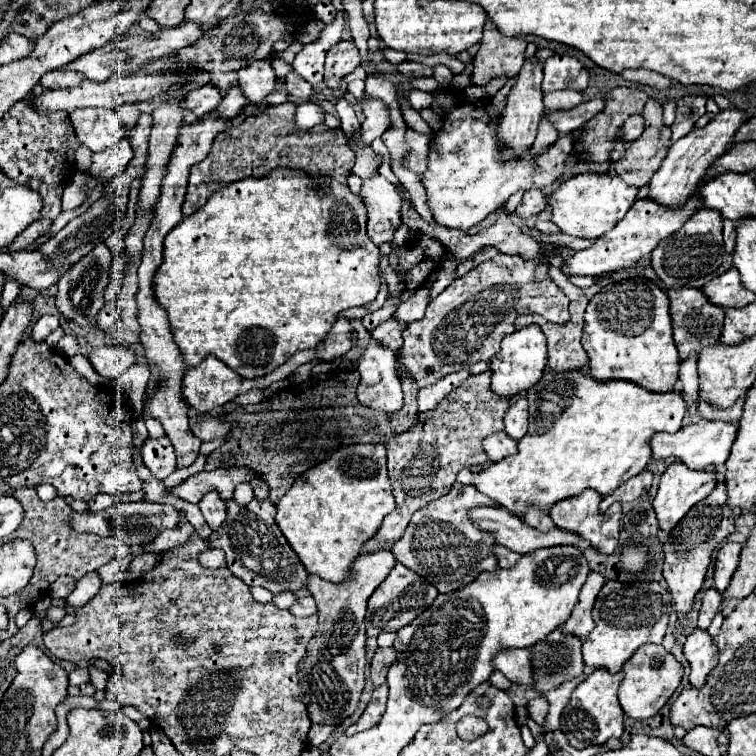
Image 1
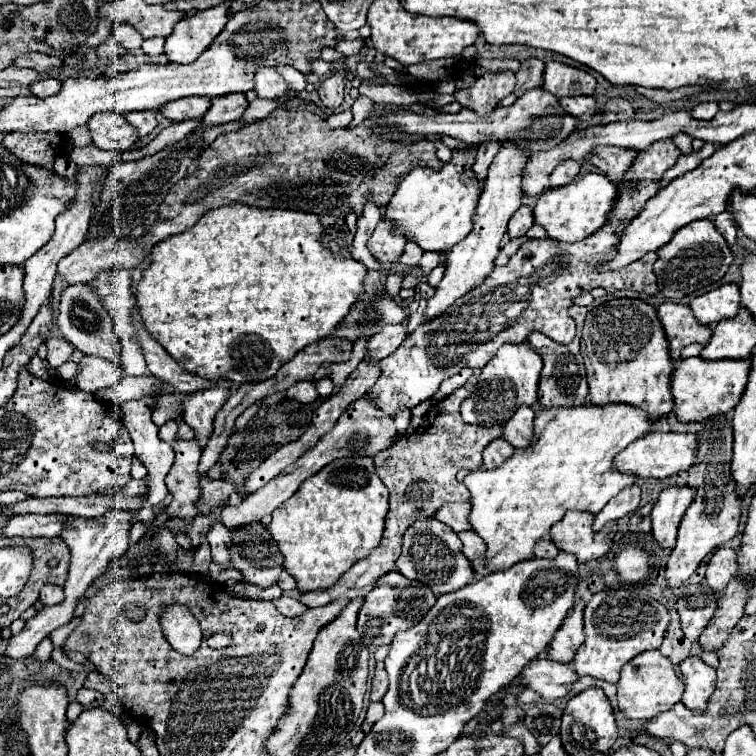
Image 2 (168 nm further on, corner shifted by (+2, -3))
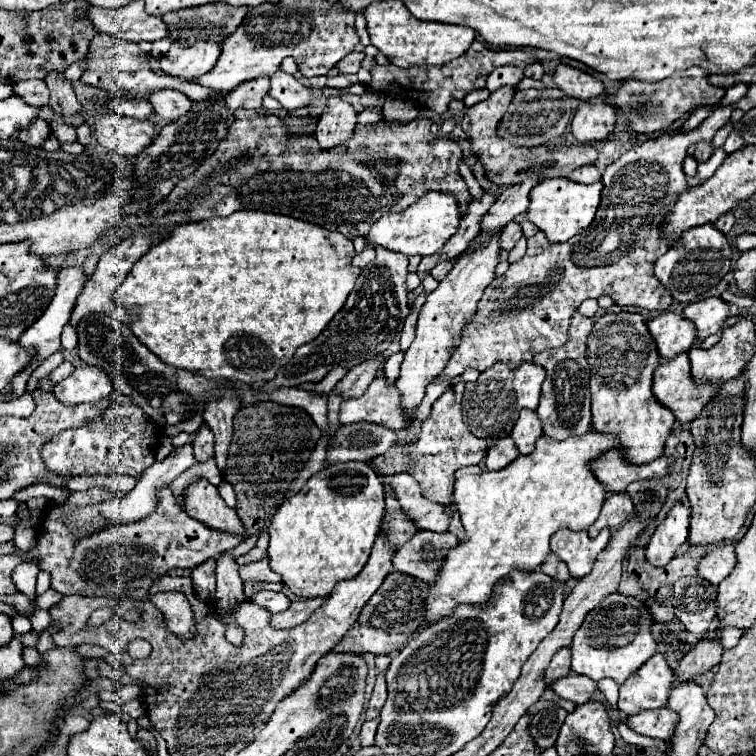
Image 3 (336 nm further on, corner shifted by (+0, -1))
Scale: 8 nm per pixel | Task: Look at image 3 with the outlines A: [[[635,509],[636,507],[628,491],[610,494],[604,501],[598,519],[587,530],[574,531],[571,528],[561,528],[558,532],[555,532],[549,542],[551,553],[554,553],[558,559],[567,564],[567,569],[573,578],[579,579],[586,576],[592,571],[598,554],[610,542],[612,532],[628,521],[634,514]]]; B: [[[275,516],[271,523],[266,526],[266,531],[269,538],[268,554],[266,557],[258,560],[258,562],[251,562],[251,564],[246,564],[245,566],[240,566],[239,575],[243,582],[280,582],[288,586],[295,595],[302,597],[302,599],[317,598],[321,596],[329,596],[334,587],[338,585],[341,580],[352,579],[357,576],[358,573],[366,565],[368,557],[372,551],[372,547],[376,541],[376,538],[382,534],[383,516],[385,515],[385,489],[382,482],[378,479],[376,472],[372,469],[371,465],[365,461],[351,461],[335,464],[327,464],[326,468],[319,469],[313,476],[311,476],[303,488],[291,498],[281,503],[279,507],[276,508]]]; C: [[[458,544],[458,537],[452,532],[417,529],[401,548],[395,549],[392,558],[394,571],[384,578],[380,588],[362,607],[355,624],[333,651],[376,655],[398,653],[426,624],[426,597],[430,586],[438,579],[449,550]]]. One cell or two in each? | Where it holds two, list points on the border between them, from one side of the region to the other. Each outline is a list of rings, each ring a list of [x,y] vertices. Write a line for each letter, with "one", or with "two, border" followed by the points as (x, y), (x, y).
A: two, border (587, 530), (590, 536), (598, 535), (605, 526), (613, 530)
B: two, border (266, 557), (268, 558), (268, 565), (281, 577), (283, 582)
C: two, border (394, 571), (408, 573), (430, 584)

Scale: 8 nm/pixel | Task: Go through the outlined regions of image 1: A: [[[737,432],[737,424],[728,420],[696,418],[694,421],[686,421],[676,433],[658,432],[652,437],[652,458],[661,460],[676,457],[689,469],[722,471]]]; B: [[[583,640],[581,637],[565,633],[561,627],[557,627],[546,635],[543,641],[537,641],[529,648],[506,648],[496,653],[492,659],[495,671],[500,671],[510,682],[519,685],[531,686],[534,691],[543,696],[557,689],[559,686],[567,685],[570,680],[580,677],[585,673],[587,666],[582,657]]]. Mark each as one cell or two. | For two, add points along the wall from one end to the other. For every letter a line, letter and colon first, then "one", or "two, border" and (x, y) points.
A: one
B: two, border (529, 648), (530, 667), (531, 685)

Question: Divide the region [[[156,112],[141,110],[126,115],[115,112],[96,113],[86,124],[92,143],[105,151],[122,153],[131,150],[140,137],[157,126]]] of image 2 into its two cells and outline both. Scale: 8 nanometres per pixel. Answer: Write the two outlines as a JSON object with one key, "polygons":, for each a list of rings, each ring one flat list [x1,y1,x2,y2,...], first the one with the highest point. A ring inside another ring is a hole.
{"polygons":[[[141,110,130,112,125,115,126,121,135,126,139,132,139,137,145,137,150,134,157,126,156,112,152,110]],[[115,112,96,113,86,127,92,143,105,151,122,153,131,150,140,138,138,130,126,121,125,115]]]}

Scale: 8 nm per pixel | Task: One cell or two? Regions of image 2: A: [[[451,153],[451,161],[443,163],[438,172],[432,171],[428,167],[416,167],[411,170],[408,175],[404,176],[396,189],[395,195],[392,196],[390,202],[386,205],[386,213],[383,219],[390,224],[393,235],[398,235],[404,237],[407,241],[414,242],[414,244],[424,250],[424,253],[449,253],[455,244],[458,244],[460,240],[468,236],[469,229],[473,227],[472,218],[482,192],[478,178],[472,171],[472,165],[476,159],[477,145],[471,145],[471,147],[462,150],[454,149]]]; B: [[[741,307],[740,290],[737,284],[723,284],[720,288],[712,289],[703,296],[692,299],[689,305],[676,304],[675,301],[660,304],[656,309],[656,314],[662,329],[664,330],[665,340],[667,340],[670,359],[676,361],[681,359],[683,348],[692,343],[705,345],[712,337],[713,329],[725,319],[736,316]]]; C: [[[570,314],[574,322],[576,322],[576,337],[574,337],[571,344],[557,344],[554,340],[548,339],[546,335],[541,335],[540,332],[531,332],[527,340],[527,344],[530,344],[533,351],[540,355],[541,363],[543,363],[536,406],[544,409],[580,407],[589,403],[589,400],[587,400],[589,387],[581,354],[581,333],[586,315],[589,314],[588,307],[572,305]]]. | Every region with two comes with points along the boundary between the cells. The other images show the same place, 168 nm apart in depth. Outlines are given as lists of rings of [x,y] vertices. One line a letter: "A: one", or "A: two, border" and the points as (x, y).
A: one
B: two, border (689, 304), (693, 315), (705, 326), (709, 326), (712, 329)
C: one

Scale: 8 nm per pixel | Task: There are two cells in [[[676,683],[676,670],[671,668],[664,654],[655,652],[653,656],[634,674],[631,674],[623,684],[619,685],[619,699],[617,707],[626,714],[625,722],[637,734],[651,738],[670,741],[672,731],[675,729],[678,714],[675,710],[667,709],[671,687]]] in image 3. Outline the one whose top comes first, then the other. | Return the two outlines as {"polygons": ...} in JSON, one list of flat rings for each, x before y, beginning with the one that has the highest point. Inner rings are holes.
{"polygons":[[[655,652,619,685,617,707,626,716,667,707,667,699,675,683,676,670,671,668,664,654]],[[667,707,658,710,643,710,638,714,628,716,625,720,637,734,665,741,670,741,677,721,679,721,678,714]]]}

